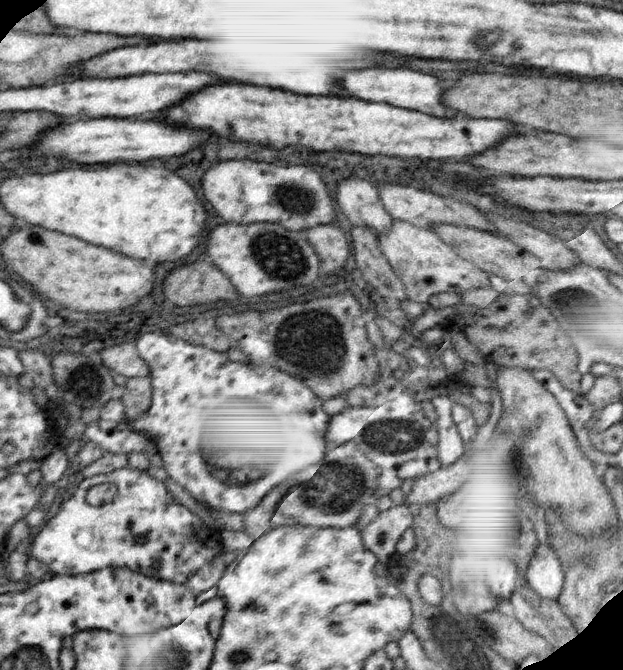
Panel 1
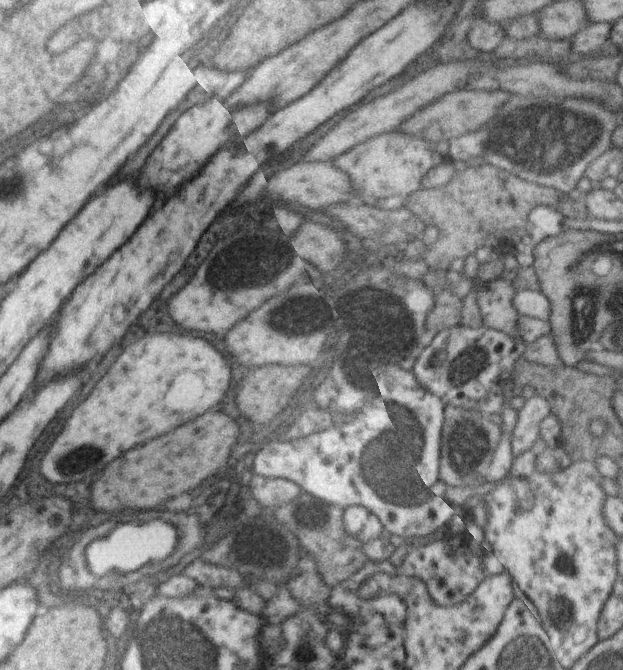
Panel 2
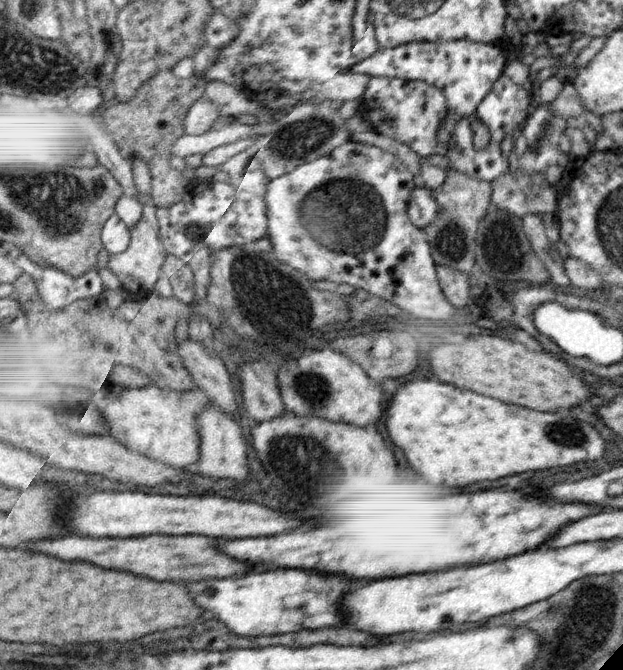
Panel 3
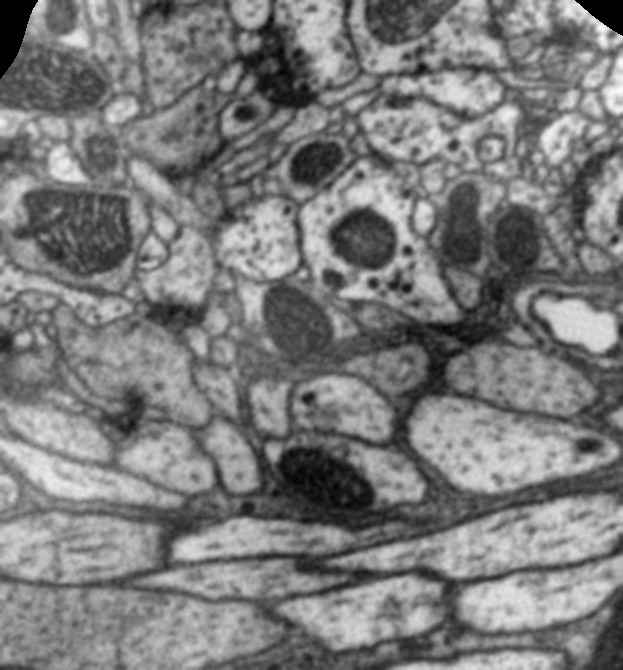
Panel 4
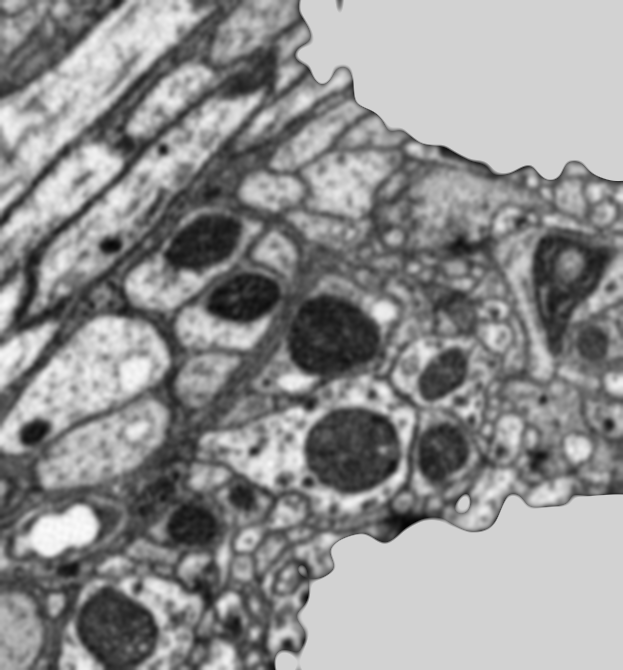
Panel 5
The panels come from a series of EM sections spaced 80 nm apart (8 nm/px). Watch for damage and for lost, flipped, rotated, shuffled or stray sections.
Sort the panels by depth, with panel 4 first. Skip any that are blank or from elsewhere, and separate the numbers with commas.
4, 3, 2, 5, 1

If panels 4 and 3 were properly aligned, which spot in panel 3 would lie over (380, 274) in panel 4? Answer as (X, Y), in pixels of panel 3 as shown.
(362, 255)

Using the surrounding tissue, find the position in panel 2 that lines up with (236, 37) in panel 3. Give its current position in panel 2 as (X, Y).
(589, 522)

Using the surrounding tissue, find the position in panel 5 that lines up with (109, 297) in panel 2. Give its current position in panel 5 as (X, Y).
(60, 274)

